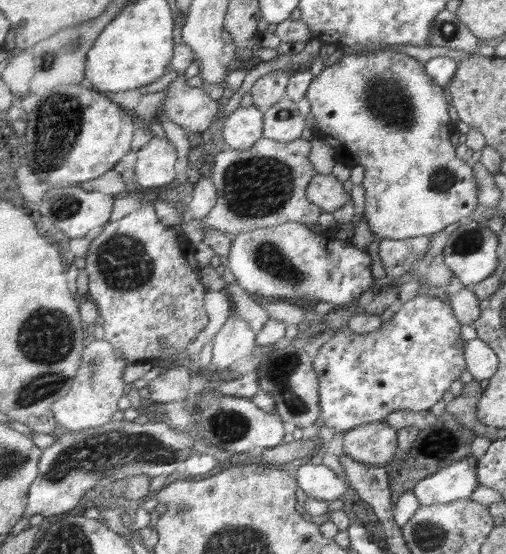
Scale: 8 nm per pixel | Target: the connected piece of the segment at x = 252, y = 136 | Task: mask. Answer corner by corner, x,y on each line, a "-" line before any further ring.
254,104
239,106
225,117
222,129
223,141
230,149
246,150
254,145
265,129
261,121
261,111

